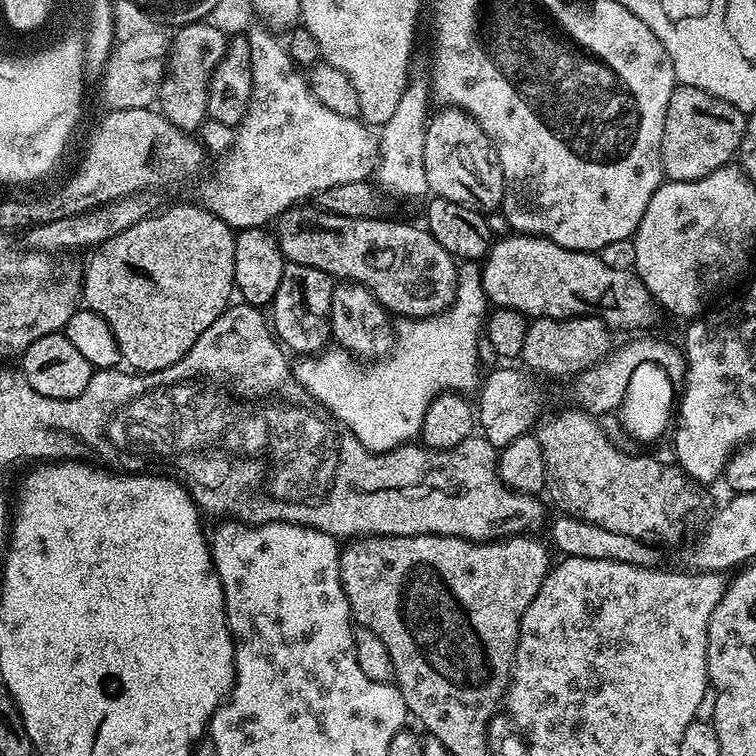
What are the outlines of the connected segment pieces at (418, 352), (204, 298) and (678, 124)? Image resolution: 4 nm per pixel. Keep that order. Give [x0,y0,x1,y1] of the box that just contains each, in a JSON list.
[[295,266,489,452],[82,202,236,374],[660,83,745,180]]

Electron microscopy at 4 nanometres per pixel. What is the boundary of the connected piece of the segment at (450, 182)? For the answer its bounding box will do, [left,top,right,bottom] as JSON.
[424,106,506,214]

